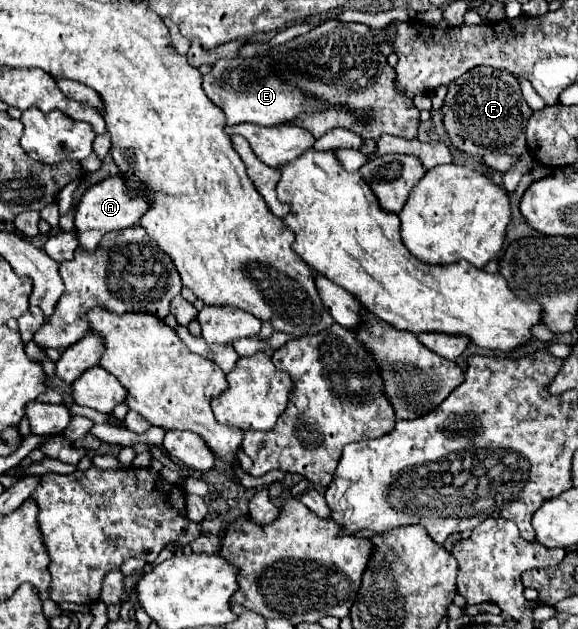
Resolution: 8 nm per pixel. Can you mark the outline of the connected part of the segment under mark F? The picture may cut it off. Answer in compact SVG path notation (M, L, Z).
M477 66L465 72L461 78L449 84L449 92L443 102L443 114L445 130L453 146L473 158L481 158L489 152L513 156L527 152L525 128L531 108L523 100L517 78L507 70Z

